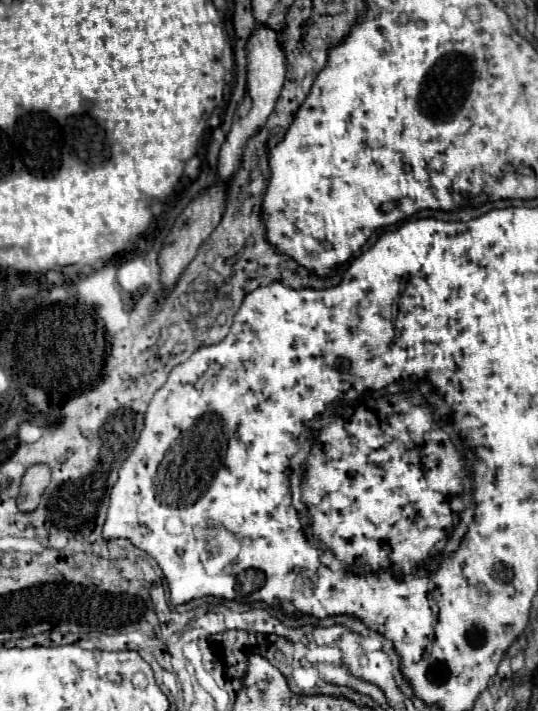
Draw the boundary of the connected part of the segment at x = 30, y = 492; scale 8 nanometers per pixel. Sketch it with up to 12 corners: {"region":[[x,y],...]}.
{"region":[[47,465],[27,469],[17,495],[19,511],[35,511],[49,481]]}

